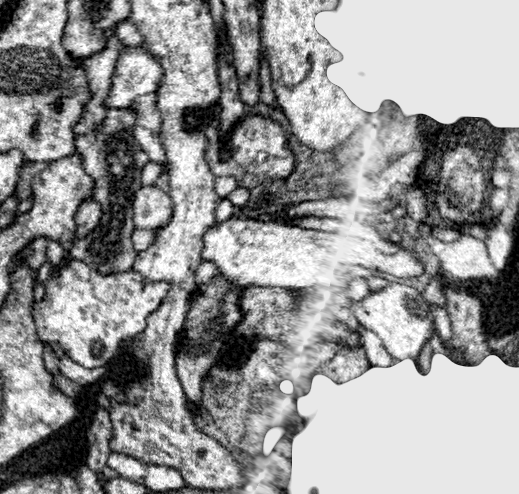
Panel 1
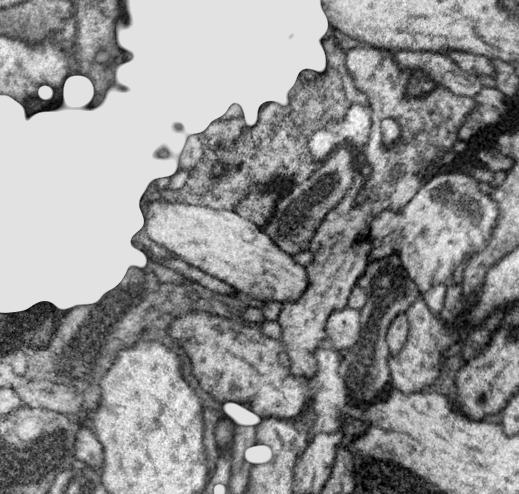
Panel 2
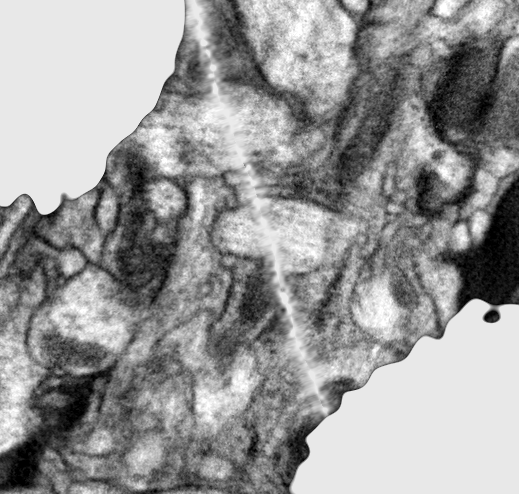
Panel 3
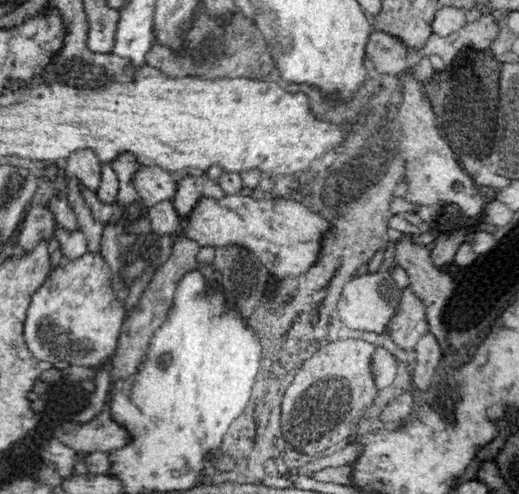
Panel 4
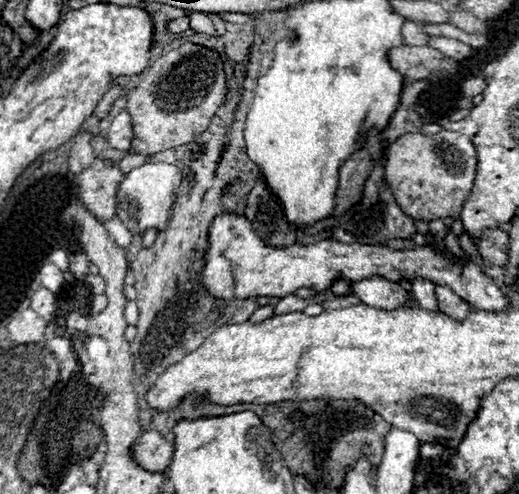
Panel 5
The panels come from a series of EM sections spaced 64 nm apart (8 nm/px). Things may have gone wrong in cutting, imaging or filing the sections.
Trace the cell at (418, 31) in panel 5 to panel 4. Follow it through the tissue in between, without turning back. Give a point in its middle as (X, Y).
(99, 461)

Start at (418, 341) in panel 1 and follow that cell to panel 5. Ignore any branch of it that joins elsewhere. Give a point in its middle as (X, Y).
(146, 195)

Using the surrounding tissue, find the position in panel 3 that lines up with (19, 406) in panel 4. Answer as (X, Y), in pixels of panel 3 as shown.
(15, 413)

